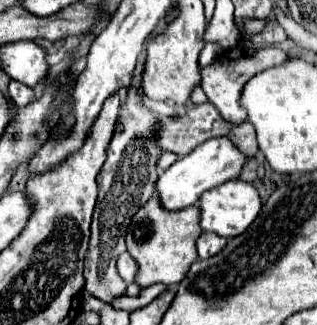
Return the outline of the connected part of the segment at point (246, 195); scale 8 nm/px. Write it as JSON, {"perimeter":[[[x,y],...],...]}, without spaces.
{"perimeter":[[[231,180],[231,182],[223,182],[217,188],[207,190],[207,194],[201,194],[199,208],[201,208],[199,224],[205,232],[215,232],[223,238],[233,238],[243,234],[251,226],[251,222],[257,218],[261,210],[261,200],[253,184],[247,184],[243,180]]]}

